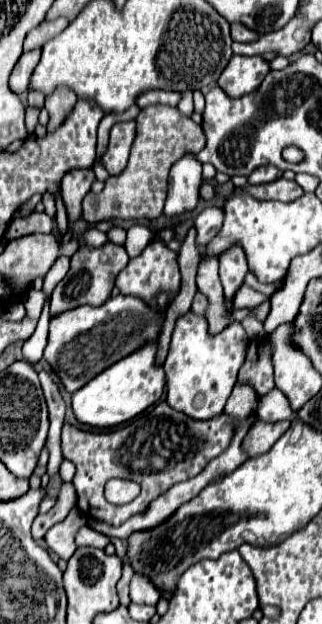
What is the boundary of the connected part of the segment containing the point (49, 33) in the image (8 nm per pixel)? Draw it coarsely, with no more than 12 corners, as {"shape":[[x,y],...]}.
{"shape":[[41,22],[25,38],[25,52],[43,48],[69,22]]}

